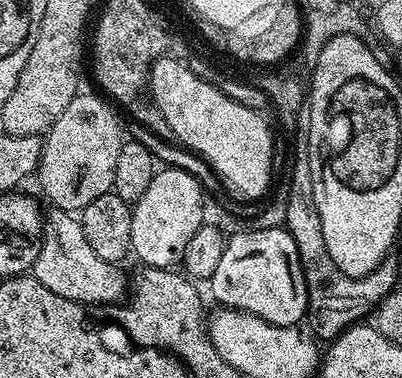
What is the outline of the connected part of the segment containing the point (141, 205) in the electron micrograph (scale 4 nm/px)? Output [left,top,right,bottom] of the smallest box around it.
[132,166,206,268]

